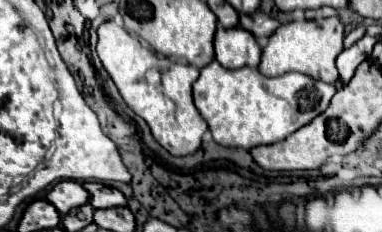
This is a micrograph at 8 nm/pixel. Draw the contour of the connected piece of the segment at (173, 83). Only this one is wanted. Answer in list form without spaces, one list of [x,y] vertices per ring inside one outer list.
[[[105,21],[99,27],[97,35],[99,35],[97,53],[103,67],[115,81],[125,103],[139,117],[147,121],[157,143],[177,157],[195,153],[201,145],[203,133],[209,129],[205,119],[193,105],[193,95],[191,95],[191,85],[199,77],[199,69],[191,65],[171,63],[167,57],[157,55],[155,51],[143,47],[143,43],[137,37],[129,35],[115,21]]]

